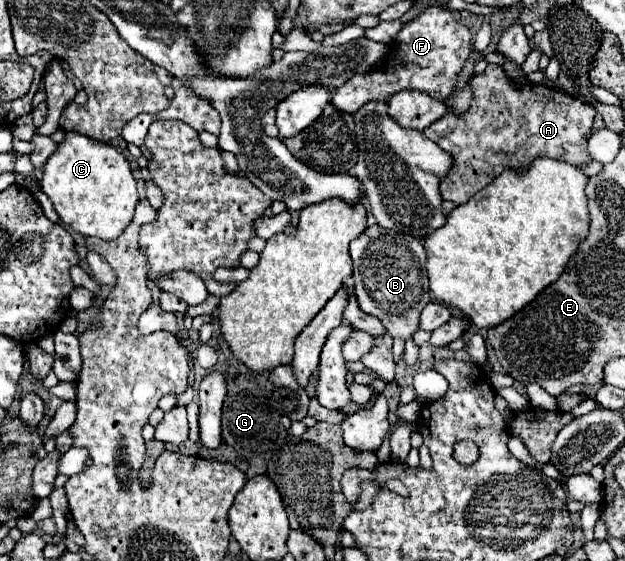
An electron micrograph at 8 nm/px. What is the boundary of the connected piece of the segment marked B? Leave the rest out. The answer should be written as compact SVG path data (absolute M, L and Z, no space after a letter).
M374 224L350 242L350 256L354 262L354 294L360 308L380 318L392 338L406 342L418 330L420 310L430 302L424 246L410 234Z

